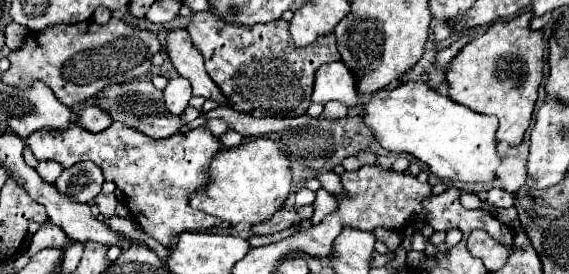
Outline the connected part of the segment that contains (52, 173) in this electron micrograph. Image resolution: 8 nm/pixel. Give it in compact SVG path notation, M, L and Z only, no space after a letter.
M28 147L24 149L24 159L26 159L26 163L28 163L30 167L34 167L34 169L44 177L44 181L48 181L48 183L54 183L54 181L58 179L58 175L62 173L60 163L56 163L56 161L40 161L40 159L36 159L36 157L32 155L32 151L30 151Z

